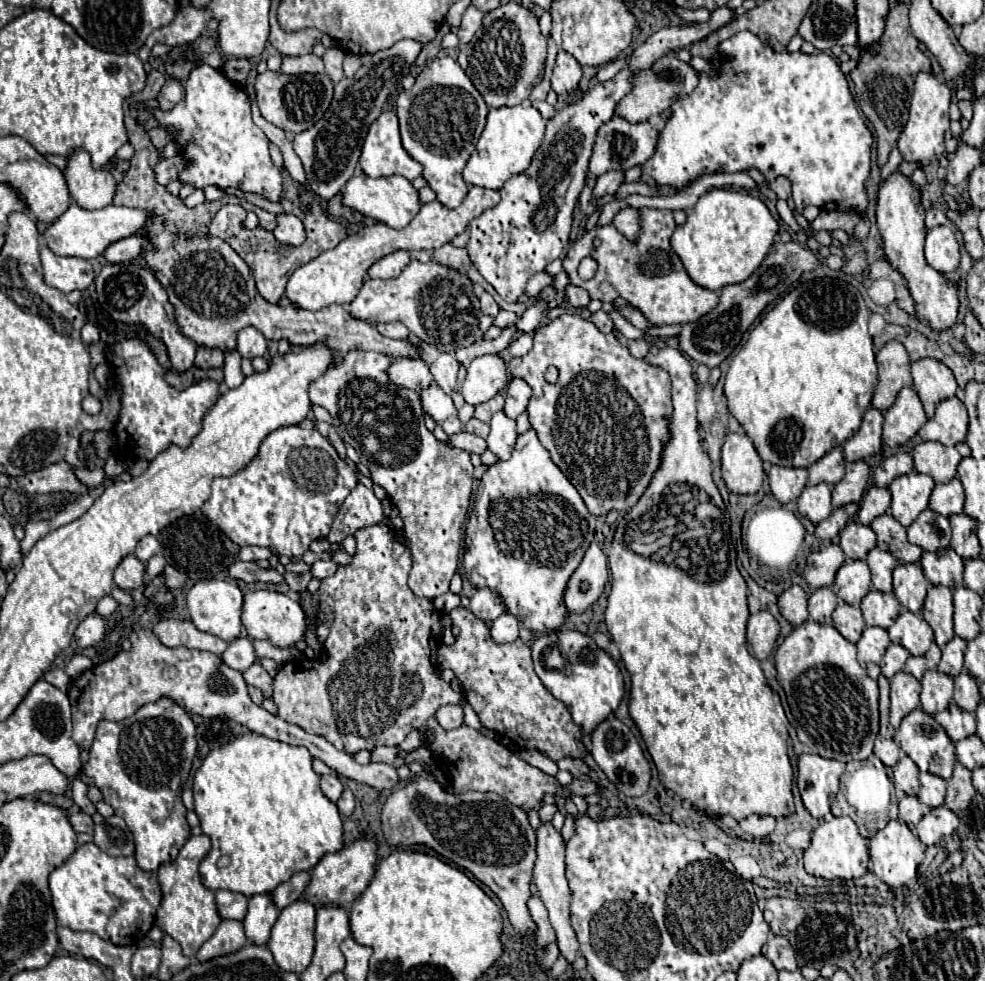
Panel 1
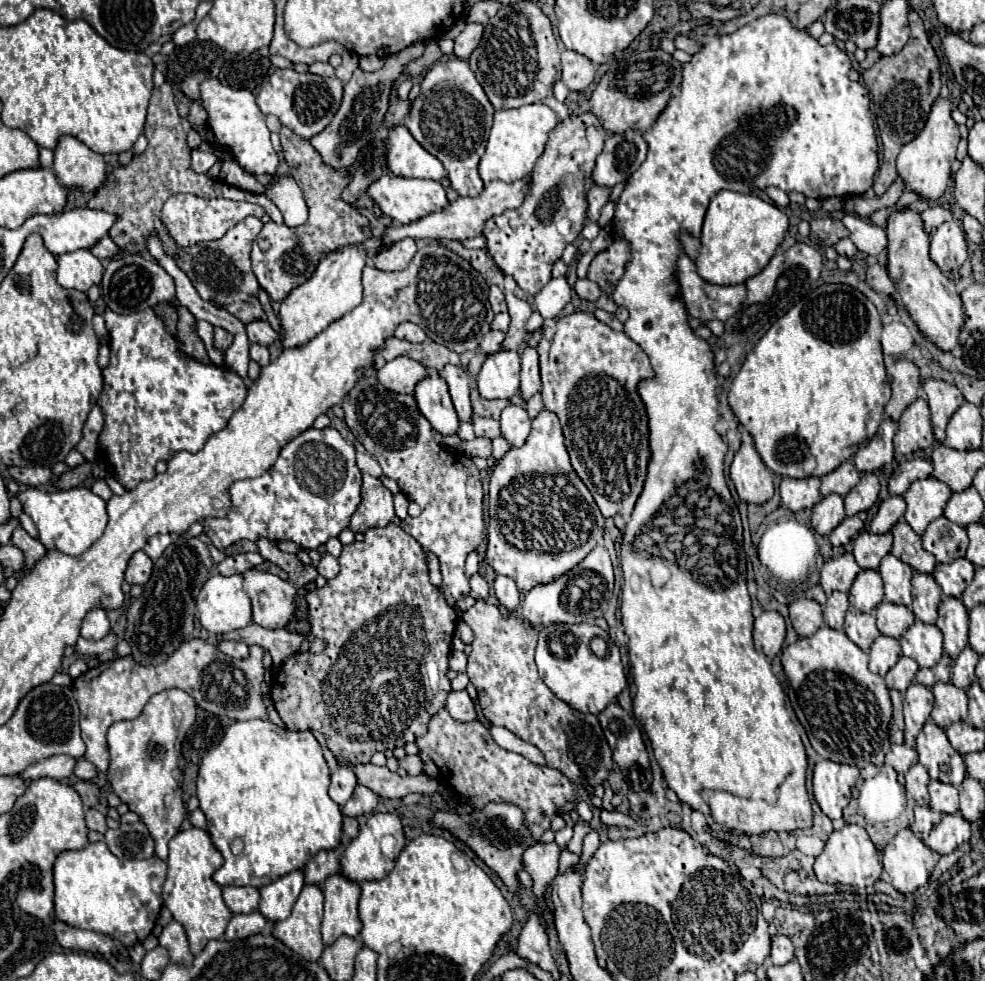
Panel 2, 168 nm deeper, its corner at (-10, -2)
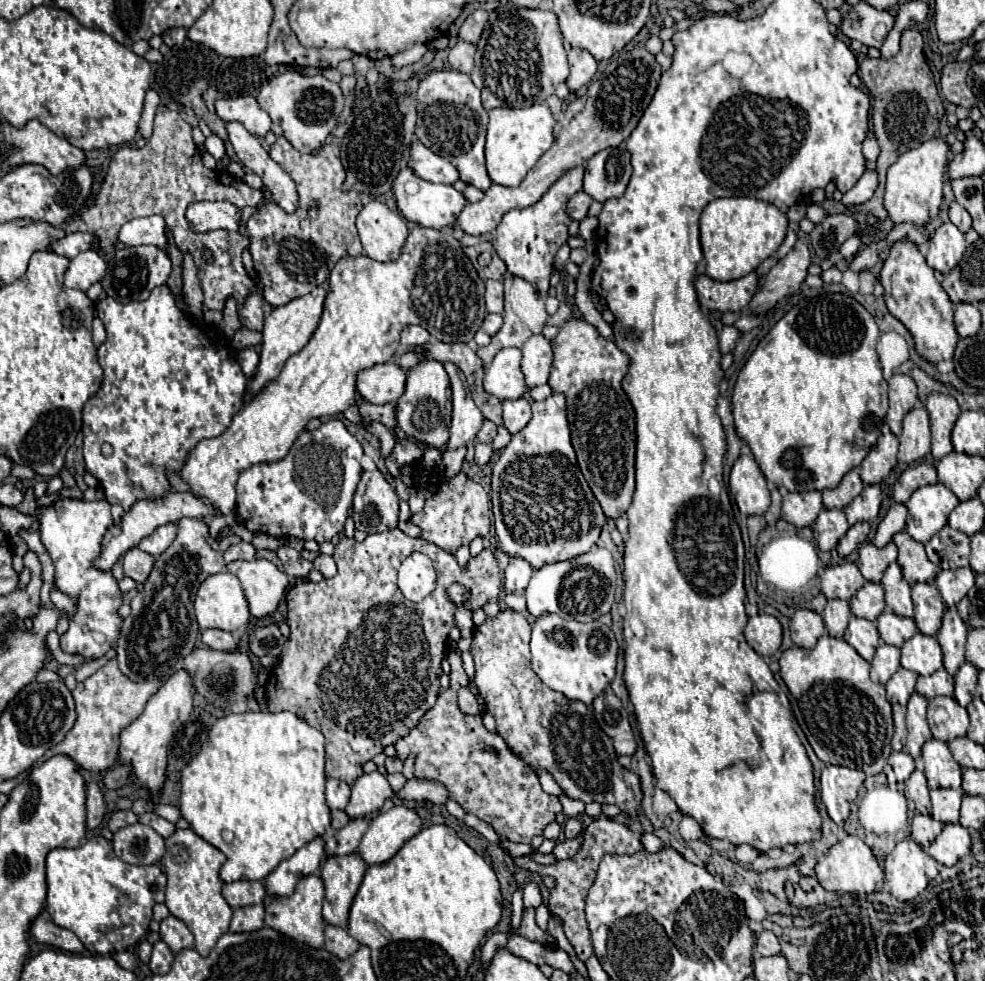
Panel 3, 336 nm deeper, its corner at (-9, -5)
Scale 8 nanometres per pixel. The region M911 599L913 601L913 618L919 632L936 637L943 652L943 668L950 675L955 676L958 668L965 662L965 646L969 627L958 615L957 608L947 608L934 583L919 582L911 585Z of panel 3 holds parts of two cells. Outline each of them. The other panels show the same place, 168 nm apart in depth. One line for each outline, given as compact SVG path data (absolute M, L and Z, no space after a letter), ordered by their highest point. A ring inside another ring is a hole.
M919 582L911 585L913 601L913 618L919 632L935 636L942 624L946 608L943 599L934 583Z
M945 608L936 640L943 652L943 668L955 676L965 662L965 646L969 627L958 615L957 608Z

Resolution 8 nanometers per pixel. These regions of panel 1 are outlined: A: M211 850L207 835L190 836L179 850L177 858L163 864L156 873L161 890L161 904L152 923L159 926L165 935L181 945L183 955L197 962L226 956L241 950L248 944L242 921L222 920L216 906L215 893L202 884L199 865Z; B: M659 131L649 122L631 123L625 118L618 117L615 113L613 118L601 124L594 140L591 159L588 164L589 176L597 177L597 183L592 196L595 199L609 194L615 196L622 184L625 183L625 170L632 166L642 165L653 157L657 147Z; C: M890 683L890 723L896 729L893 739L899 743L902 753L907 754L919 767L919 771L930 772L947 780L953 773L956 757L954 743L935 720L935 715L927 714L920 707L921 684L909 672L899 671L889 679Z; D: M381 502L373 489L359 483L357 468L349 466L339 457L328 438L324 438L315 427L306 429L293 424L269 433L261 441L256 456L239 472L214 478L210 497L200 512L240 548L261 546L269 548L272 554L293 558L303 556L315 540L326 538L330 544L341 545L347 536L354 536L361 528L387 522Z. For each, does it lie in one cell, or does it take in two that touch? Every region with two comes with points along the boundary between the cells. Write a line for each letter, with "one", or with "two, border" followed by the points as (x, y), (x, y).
A: two, border (222, 920), (216, 927), (216, 930), (198, 948), (195, 953), (195, 959)
B: two, border (624, 171), (622, 169), (609, 169), (597, 177)
C: two, border (919, 707), (909, 711), (900, 720), (897, 729)
D: two, border (358, 482), (337, 509), (326, 537)

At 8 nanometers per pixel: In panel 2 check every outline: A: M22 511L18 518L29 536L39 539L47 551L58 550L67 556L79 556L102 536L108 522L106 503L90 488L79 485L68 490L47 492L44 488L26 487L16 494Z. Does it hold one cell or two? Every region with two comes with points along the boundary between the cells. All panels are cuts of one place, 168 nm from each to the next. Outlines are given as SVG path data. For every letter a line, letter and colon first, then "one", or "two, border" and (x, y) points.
A: two, border (21, 511), (24, 511), (34, 523), (37, 528), (36, 535), (38, 538)

